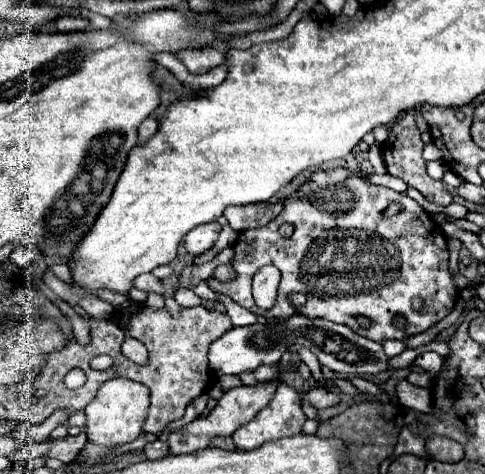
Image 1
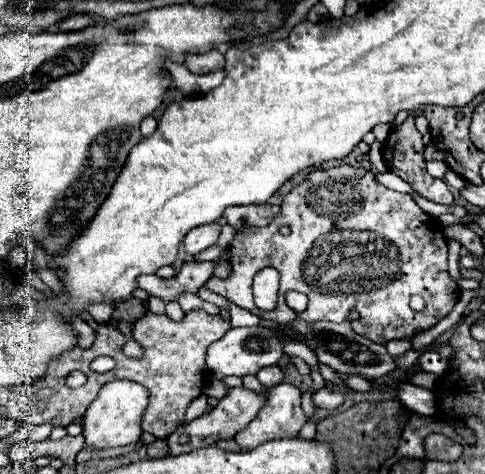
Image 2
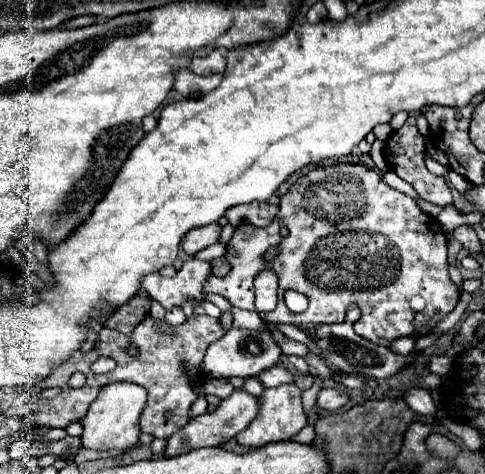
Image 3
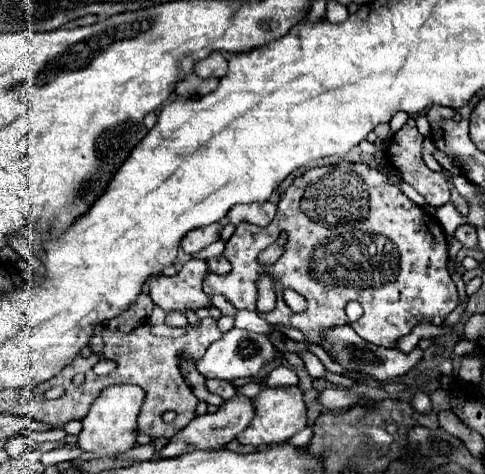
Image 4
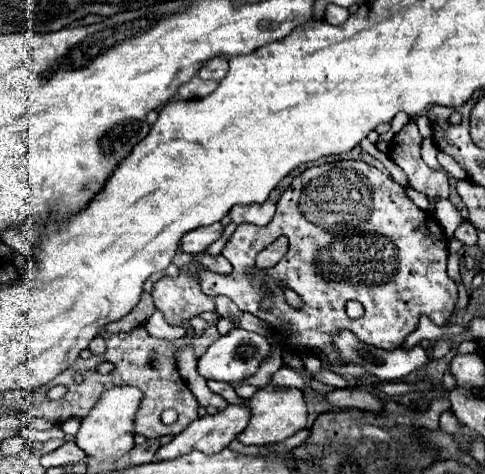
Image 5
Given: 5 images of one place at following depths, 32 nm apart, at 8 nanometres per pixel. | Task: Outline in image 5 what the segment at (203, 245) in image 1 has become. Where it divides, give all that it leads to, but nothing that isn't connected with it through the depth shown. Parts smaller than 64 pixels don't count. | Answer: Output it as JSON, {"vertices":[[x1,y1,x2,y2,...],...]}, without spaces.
{"vertices":[[216,222,216,224,208,226,208,228,196,228,196,230,188,232,188,234,184,234,184,238,180,242,180,248,186,254,200,254,212,242,216,242,222,236,222,230,224,230,224,226,220,222]]}

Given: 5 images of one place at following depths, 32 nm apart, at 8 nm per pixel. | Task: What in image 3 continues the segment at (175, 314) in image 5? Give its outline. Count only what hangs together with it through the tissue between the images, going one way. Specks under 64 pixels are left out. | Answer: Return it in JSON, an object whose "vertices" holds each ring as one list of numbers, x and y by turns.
{"vertices":[[190,258,172,278,162,278,160,274,148,274,142,280,142,288,150,298,158,300,164,308,180,306,186,298,202,300,204,280,212,274,212,264]]}

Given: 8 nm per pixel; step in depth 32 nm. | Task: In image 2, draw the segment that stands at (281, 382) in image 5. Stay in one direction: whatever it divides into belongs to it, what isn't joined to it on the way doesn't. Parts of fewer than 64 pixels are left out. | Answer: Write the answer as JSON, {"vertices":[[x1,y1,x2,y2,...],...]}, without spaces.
{"vertices":[[268,366,268,368,262,368,260,372,256,372,256,378,262,386,272,386,272,384,284,382,284,372,280,366]]}

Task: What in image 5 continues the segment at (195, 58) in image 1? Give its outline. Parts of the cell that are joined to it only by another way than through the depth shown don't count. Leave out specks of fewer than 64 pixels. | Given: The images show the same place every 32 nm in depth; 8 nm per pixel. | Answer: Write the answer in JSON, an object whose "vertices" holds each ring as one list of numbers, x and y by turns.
{"vertices":[[214,56,210,60,206,60,200,70,198,70,198,76,204,78,204,80,216,80,220,82,228,72,228,60,224,56]]}

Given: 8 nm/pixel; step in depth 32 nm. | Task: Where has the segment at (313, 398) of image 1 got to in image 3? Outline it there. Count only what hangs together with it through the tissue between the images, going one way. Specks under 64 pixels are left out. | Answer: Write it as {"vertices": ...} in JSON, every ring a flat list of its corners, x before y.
{"vertices":[[322,388,320,396,316,398,316,406,330,410,330,412,338,410,346,402,348,402,348,394,344,390,338,390,338,388]]}

